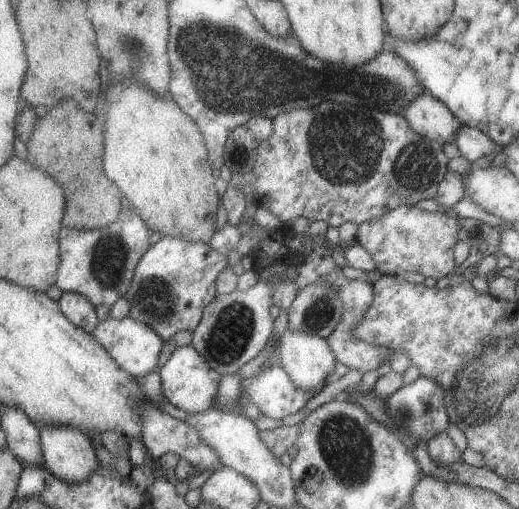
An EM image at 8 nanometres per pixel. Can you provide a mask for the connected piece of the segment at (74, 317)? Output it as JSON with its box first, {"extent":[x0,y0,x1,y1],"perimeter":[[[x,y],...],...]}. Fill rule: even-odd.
{"extent":[57,292,98,333],"perimeter":[[[62,292],[60,298],[57,301],[58,309],[60,309],[62,315],[66,317],[72,325],[80,327],[85,332],[92,333],[94,327],[98,325],[96,321],[96,313],[94,308],[90,305],[90,301],[82,295],[77,293]]]}

